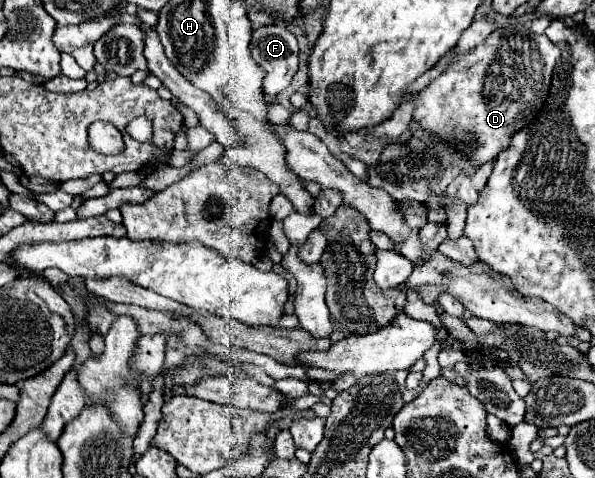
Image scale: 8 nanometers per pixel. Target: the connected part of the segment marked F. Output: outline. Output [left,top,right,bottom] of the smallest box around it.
[250,23,298,97]

